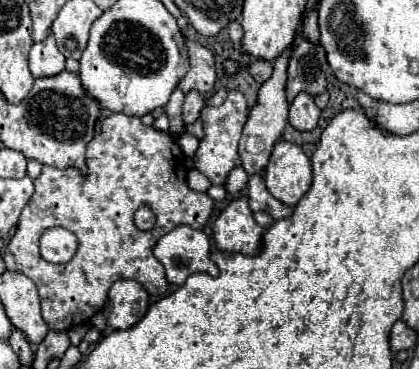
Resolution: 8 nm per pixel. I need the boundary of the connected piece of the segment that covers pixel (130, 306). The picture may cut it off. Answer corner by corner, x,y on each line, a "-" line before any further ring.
122,279
110,287
110,295
104,307
110,329
130,329
136,325
150,305
146,289
138,281

